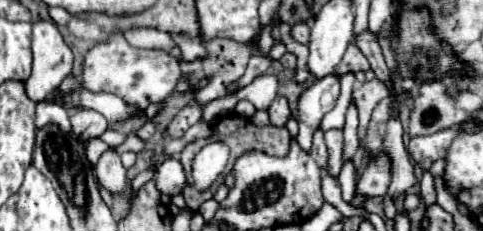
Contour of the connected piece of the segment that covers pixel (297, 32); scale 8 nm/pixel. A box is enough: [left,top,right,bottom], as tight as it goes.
[291,22,309,44]

